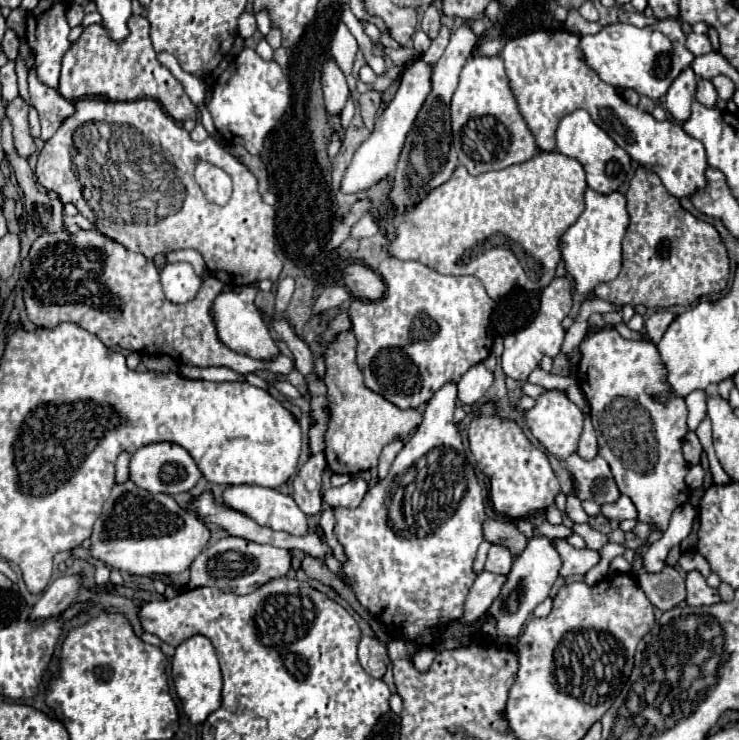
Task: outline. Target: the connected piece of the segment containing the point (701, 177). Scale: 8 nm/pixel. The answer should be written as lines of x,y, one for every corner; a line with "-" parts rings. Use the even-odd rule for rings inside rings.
565,29
535,31
507,41
501,51
511,89
529,129
537,139
537,147
541,151
555,151
555,129
559,121
583,107
621,149
625,149
637,163
649,165
673,197
689,199
695,191
701,191
707,185
707,159
703,143
689,137
677,121
657,121
651,113
629,105
621,93
615,91
615,87
601,81
599,75
585,65
577,43
579,35

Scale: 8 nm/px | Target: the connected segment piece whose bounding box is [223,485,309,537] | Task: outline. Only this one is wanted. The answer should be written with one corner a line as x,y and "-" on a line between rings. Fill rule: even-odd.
233,485
223,493
225,505
233,507
235,511
241,511
243,515
249,515
253,521
271,527
275,531
285,531
291,535
307,535
309,533
309,523
307,523
307,515
297,507
295,499
291,495
285,495
277,489
267,489
267,487
259,487
259,485

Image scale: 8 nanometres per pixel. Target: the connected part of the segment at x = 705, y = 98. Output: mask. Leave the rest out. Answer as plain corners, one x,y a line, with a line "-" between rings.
699,77
699,83
697,83
697,101
705,103
707,107
715,107
717,91
715,91
715,87
713,87
713,83
709,79

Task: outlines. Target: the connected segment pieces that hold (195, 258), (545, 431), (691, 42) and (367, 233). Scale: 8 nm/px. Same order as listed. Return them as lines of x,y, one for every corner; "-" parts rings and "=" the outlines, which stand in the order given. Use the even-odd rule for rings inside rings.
183,249
183,251
173,251
167,255
167,263
179,263
179,261
185,261
185,263
191,263
195,267
195,273
199,277
205,277
207,273
207,267
205,267
205,261
201,259
201,255
193,249
=
547,390
547,393
537,397
537,405
525,413
531,433
545,445
549,453
559,459
567,459
577,451
578,442
583,431
583,413
567,397
565,391
=
689,33
687,35
687,49
693,53
693,55
705,55
705,53
709,53
713,47
711,47
711,41
709,41
709,37
705,35
705,33
701,33
701,35
697,35
697,33
=
367,213
361,217
361,221
357,225
353,225
351,229
351,237
357,237
357,239
363,239
363,237
371,237
379,231
379,223
375,219
375,215

